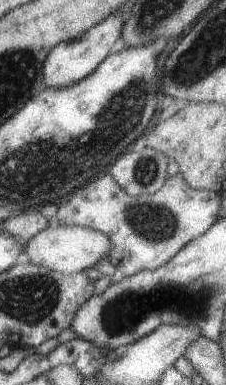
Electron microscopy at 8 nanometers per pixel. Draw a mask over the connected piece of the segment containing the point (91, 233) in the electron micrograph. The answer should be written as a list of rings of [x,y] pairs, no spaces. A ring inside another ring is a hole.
[[[54,223],[32,236],[24,246],[25,261],[49,267],[51,270],[70,275],[92,267],[100,258],[107,257],[111,243],[106,234],[82,226]]]

